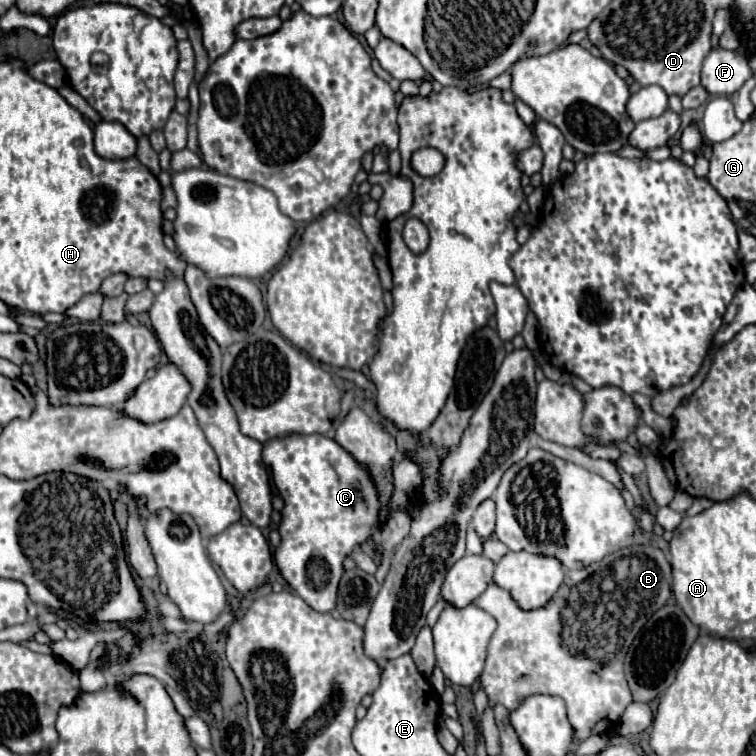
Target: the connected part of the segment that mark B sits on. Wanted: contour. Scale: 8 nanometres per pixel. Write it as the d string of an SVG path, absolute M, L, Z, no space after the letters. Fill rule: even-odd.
M635 544L613 552L603 562L591 564L591 568L569 570L557 594L543 608L523 610L507 590L489 584L475 600L479 608L487 610L497 620L497 630L491 636L491 648L487 650L487 662L481 674L481 686L489 696L489 706L501 702L507 710L513 710L531 694L551 694L561 696L567 702L569 722L575 728L575 742L581 742L591 734L607 734L615 730L623 710L631 704L631 692L625 674L621 674L625 650L645 626L649 612L657 612L671 596L669 582L671 568L663 550Z

